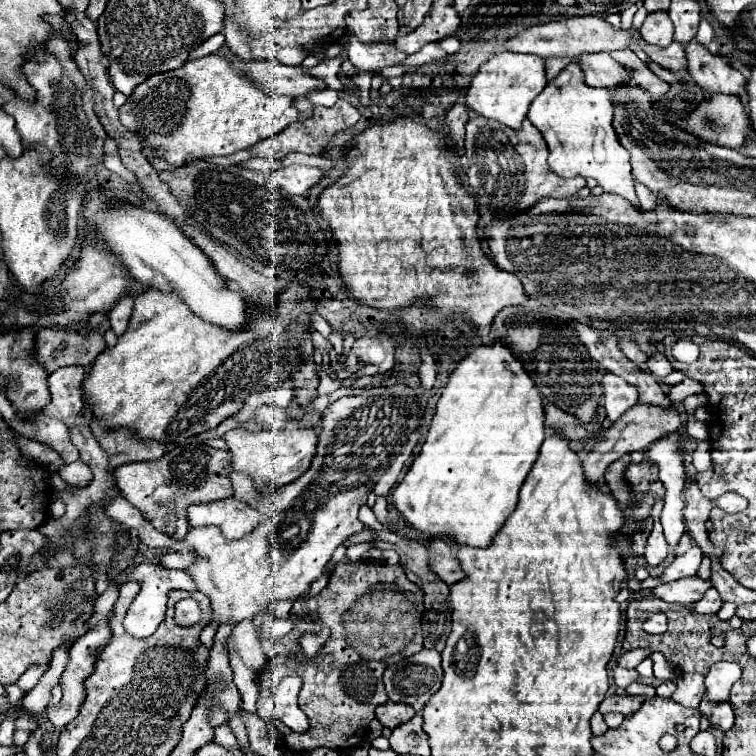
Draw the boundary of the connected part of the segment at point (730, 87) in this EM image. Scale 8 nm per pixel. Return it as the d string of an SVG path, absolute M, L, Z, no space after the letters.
M688 43L686 57L690 59L692 81L706 91L706 95L728 93L740 99L746 97L746 79L738 69L732 69L722 57L712 55L702 45Z

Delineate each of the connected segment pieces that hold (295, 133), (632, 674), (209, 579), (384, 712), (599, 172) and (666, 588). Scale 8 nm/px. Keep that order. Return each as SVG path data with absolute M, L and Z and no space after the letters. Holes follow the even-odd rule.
M338 99L338 103L334 107L314 107L314 115L302 123L292 123L290 127L286 127L286 131L282 131L280 135L274 135L262 143L256 143L254 147L250 147L250 151L254 153L254 157L264 157L264 159L282 159L286 153L324 153L328 151L330 139L340 133L340 131L348 131L352 129L358 121L360 121L360 111L350 105L344 99ZM288 147L288 149L286 149Z
M614 665L612 667L612 675L614 675L614 683L618 685L618 687L626 687L626 685L630 685L632 681L636 681L638 679L638 671L636 669L624 669L624 667L620 667L620 665Z
M282 487L270 493L262 493L264 501L272 501L274 513L250 535L228 541L216 527L192 527L182 541L176 541L152 527L142 513L126 503L126 499L116 497L106 503L106 515L112 515L126 529L136 529L142 543L154 549L172 549L178 553L192 553L196 561L186 573L194 579L198 591L210 599L212 621L218 627L224 623L238 625L240 621L254 619L258 613L270 613L278 601L294 601L306 597L310 583L318 579L330 561L334 549L342 545L350 535L362 531L358 521L358 509L366 503L368 489L348 489L324 499L316 499L316 507L296 507L292 501L290 487Z
M392 701L386 703L386 705L382 705L382 707L376 707L376 719L384 727L388 727L388 729L394 729L394 727L406 723L408 719L412 719L414 713L416 711L412 707L406 707L402 703L392 703Z
M574 63L550 81L532 101L528 119L538 127L548 143L550 169L560 177L592 177L606 193L624 197L634 209L640 209L630 175L630 155L618 143L612 127L612 103L608 89L592 89L582 79L582 69Z
M692 575L672 583L658 585L652 593L672 605L690 605L700 601L710 587L712 587L712 581L702 581L698 575Z

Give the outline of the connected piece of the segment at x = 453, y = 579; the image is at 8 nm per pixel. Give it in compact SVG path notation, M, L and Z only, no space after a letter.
M434 539L434 543L428 543L428 553L430 553L430 561L428 561L430 569L436 571L448 585L454 585L464 579L460 561L450 551L450 545L446 541Z

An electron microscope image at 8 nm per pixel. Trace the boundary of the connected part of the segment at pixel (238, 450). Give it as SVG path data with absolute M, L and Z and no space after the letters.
M286 427L282 431L258 431L258 433L250 433L246 429L232 429L224 435L224 441L228 443L228 451L232 453L232 469L250 477L254 489L266 491L288 485L310 469L310 463L316 455L318 437L312 429L300 429L300 427L296 429Z

